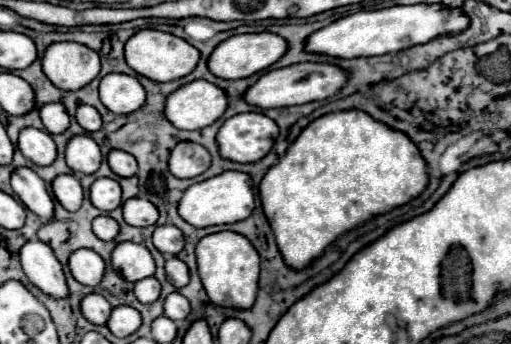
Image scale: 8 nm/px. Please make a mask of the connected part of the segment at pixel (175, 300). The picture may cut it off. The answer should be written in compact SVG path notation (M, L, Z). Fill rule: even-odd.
M173 292L165 298L165 316L171 320L183 320L187 318L191 312L189 300L185 300L185 296L181 296L179 292Z

